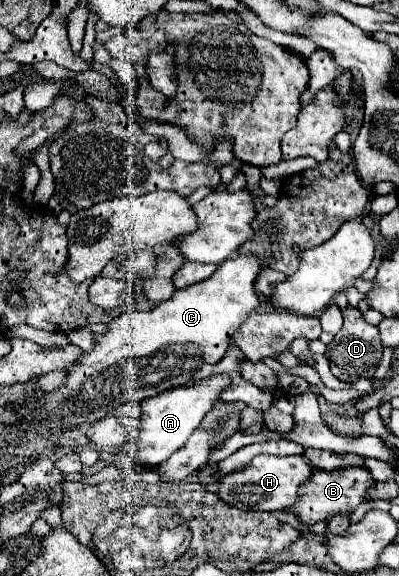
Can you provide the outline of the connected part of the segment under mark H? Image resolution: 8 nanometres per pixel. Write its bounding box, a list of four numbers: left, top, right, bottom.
[218,455,312,511]

